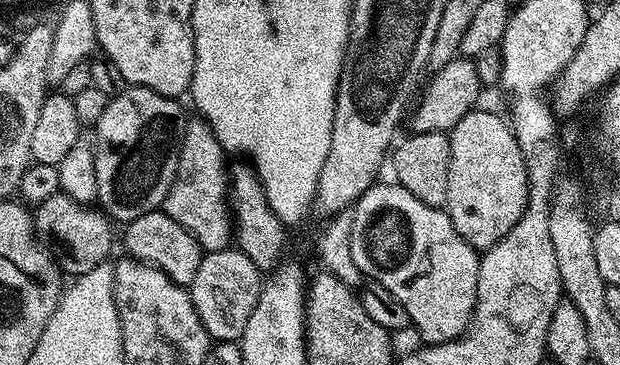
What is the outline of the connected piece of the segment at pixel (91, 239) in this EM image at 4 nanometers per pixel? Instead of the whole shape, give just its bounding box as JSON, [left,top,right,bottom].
[35,190,114,277]

